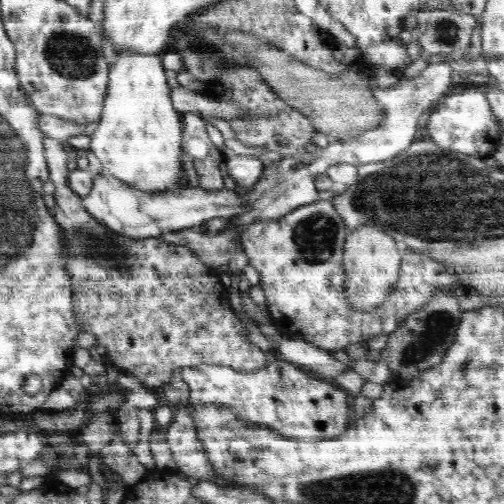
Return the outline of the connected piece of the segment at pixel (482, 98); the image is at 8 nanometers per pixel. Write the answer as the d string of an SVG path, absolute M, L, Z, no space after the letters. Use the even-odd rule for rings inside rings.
M463 84L459 89L458 92L445 95L435 104L423 134L431 138L440 148L477 157L481 161L493 153L503 130L489 105L484 87Z

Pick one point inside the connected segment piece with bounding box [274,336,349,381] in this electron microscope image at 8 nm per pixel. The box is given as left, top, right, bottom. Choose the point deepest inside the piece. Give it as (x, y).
(321, 363)

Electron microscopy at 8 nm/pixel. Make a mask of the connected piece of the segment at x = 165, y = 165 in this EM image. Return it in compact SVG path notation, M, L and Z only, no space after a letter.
M118 53L118 59L114 62L114 65L109 68L109 84L107 90L107 96L103 104L103 111L101 117L98 120L98 127L91 135L90 151L98 157L100 163L102 163L103 174L113 176L118 180L124 182L128 186L135 188L136 190L143 190L144 192L164 192L164 190L172 190L172 188L180 187L180 178L184 176L184 168L182 162L182 130L183 122L182 115L179 113L173 105L172 88L168 85L168 78L166 77L166 70L162 63L162 57L160 54L152 55L138 55L134 53Z

